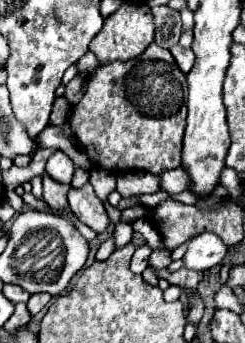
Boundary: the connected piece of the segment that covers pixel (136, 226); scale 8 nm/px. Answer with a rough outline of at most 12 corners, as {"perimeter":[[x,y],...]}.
{"perimeter":[[139,218],[131,226],[143,235],[152,250],[166,248],[157,231]]}

